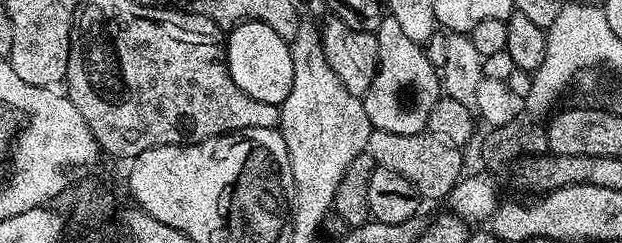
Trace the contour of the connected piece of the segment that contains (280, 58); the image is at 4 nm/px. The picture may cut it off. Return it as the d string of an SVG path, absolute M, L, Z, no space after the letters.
M243 20L230 29L226 37L226 60L234 83L250 99L280 106L290 93L294 80L294 63L291 61L289 42L279 37L262 21Z

